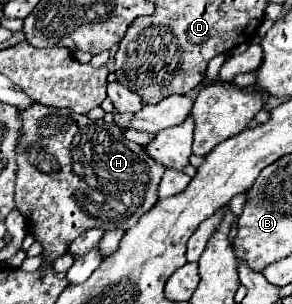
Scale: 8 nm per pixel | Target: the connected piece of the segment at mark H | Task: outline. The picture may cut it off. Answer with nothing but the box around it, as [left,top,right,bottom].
[16,103,164,275]

